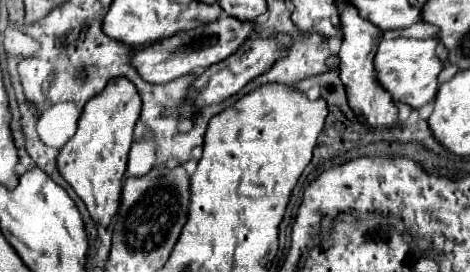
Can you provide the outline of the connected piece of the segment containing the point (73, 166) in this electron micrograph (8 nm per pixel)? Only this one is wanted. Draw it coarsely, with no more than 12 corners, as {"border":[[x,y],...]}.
{"border":[[127,79],[85,105],[57,155],[95,225],[117,215],[141,99]]}

